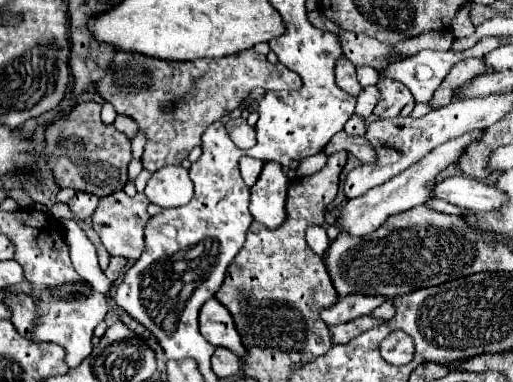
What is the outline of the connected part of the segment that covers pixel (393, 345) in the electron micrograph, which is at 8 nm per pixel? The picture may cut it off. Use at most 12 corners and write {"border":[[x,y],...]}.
{"border":[[401,330],[381,342],[381,356],[391,364],[413,360],[413,340]]}

